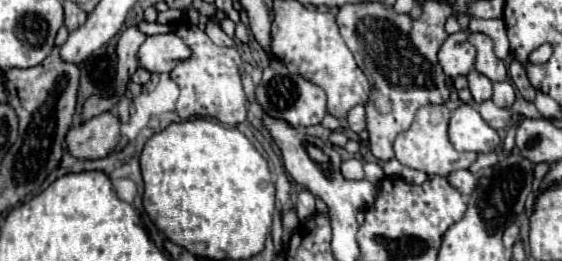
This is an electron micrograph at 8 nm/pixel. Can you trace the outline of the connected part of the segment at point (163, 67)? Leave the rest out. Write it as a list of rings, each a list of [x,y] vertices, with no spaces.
[[[174,34],[148,36],[138,50],[138,64],[148,72],[170,72],[178,62],[190,56],[190,48]]]

